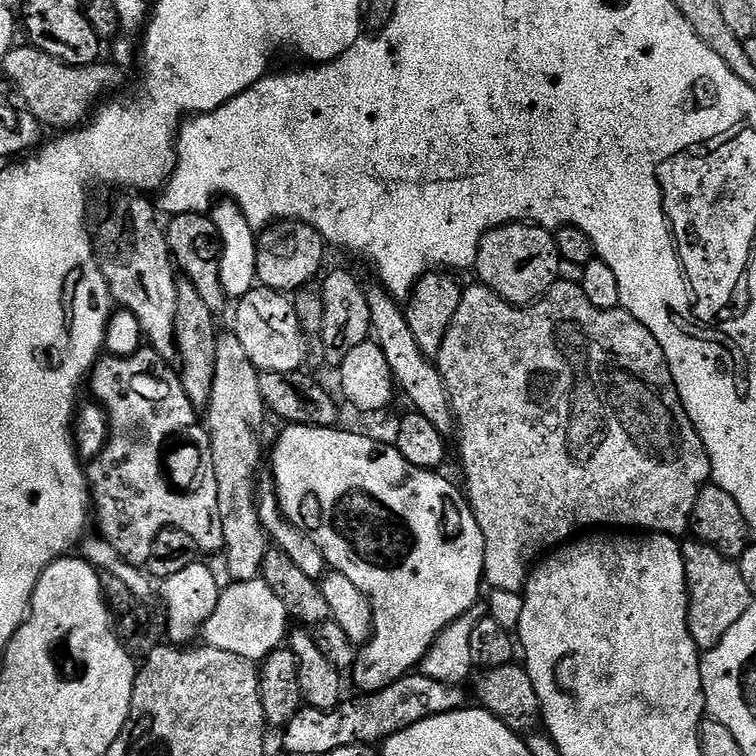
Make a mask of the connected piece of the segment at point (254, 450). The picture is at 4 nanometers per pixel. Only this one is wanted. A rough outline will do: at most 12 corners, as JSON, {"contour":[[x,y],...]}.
{"contour":[[217,335],[206,409],[233,581],[270,551],[256,505],[260,373]]}

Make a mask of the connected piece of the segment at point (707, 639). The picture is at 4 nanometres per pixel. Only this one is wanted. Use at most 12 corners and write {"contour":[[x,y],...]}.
{"contour":[[685,539],[688,629],[718,646],[753,607],[737,561]]}

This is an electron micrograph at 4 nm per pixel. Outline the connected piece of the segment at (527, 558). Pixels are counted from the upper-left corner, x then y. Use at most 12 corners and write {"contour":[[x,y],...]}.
{"contour":[[562,279],[434,357],[484,584],[712,479],[658,338]]}

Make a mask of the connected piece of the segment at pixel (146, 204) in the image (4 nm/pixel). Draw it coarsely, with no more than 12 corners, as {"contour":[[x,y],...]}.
{"contour":[[124,194],[94,232],[113,301],[178,356],[178,269],[158,208]]}

